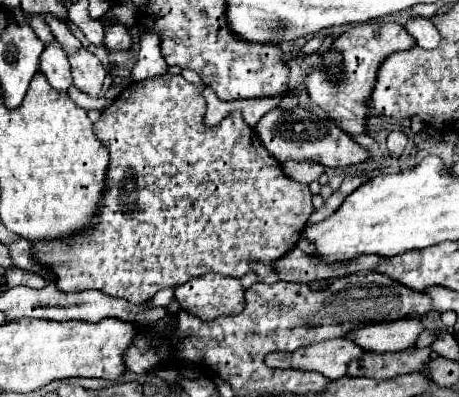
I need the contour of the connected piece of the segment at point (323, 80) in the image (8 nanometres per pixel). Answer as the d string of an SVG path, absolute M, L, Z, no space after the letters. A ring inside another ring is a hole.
M389 22L389 24L357 24L351 26L345 34L341 34L333 48L337 48L343 54L343 76L341 80L331 80L325 72L325 68L317 68L309 72L305 84L311 96L311 102L321 106L335 122L337 126L347 134L365 134L365 122L367 122L367 98L371 94L379 64L393 52L401 52L407 48L413 48L415 40L403 30L401 24Z

